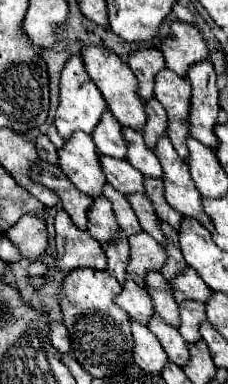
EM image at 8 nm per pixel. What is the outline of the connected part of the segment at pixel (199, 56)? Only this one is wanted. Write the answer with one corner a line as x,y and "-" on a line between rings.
180,21
172,23
170,37
166,37
162,43
162,53
166,67
172,69
178,77
186,77
194,63
208,59
208,47
200,31
194,25

